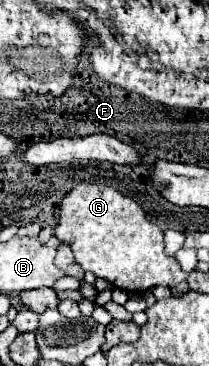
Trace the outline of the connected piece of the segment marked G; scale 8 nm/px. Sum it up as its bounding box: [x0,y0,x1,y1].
[57,182,187,292]

